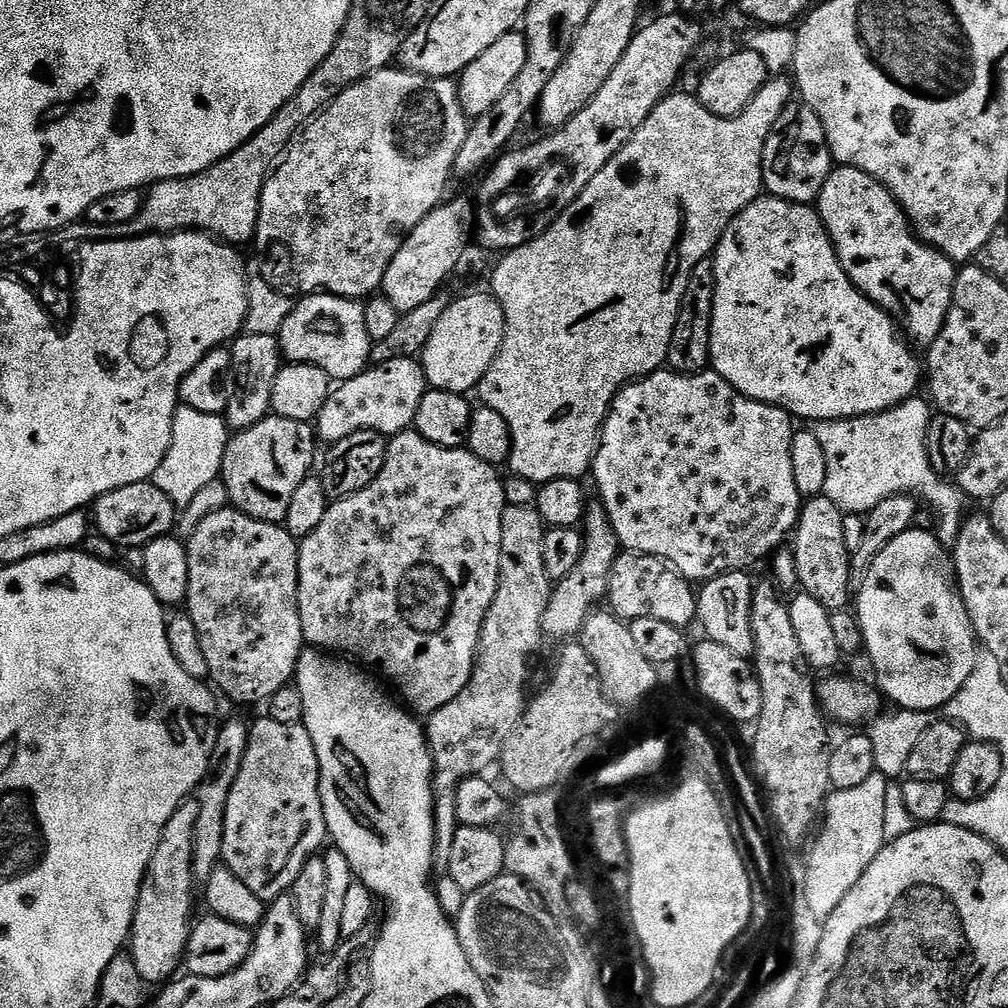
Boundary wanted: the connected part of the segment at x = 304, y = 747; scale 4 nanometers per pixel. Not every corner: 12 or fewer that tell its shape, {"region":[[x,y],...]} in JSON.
{"region":[[253,719],[226,802],[223,867],[291,893],[325,847],[303,723]]}

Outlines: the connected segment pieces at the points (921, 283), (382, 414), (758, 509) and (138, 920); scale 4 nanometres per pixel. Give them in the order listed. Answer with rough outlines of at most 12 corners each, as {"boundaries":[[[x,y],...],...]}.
{"boundaries":[[[833,167],[818,211],[844,273],[933,344],[957,265],[884,184]],[[416,358],[372,364],[328,393],[314,421],[331,446],[412,428],[429,391]],[[714,370],[612,400],[624,552],[690,582],[795,533],[793,417]],[[198,802],[158,838],[138,894],[130,955],[145,985],[186,960]]]}

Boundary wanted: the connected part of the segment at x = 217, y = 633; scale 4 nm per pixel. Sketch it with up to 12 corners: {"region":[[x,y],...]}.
{"region":[[229,506],[187,537],[211,683],[263,705],[306,647],[297,537]]}

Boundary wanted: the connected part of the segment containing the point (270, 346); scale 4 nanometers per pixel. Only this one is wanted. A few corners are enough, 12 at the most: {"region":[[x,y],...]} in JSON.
{"region":[[245,331],[231,341],[229,429],[272,411],[280,342]]}

